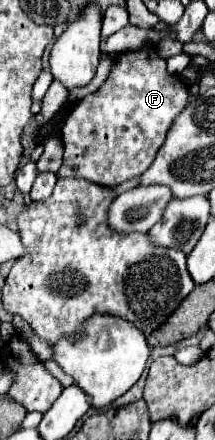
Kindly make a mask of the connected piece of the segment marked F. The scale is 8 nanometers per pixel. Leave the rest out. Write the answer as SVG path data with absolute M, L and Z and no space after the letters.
M143 47L139 51L119 53L109 79L95 93L87 95L73 107L61 129L65 155L57 177L79 177L97 185L117 187L123 181L139 177L153 163L159 147L167 139L169 127L173 125L175 117L187 107L189 97L185 83L179 77L169 75L165 61L153 51L153 47Z

